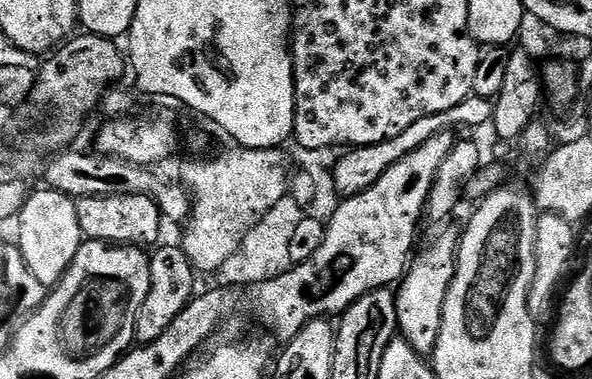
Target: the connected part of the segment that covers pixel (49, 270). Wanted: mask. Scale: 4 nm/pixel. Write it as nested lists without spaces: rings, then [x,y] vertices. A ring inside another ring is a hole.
[[[40,189],[34,194],[32,191],[21,205],[21,231],[18,232],[16,241],[27,268],[35,275],[35,280],[39,280],[39,284],[47,288],[52,288],[61,281],[67,268],[75,260],[75,252],[82,244],[83,235],[79,228],[76,201],[57,190]]]

